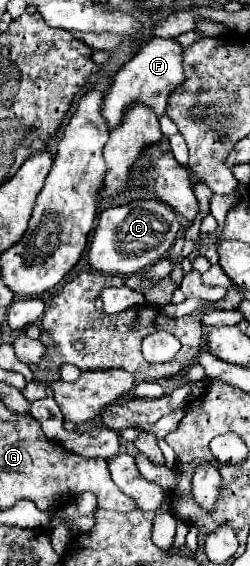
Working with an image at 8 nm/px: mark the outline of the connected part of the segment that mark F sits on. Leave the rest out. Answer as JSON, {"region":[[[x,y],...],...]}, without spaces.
{"region":[[[151,38],[115,76],[115,82],[111,88],[105,92],[103,104],[101,104],[101,114],[107,122],[107,128],[113,130],[123,122],[125,110],[131,104],[143,104],[149,106],[157,116],[165,114],[167,108],[167,98],[173,92],[173,88],[181,86],[183,68],[181,68],[181,56],[183,48],[171,40],[171,38]]]}

